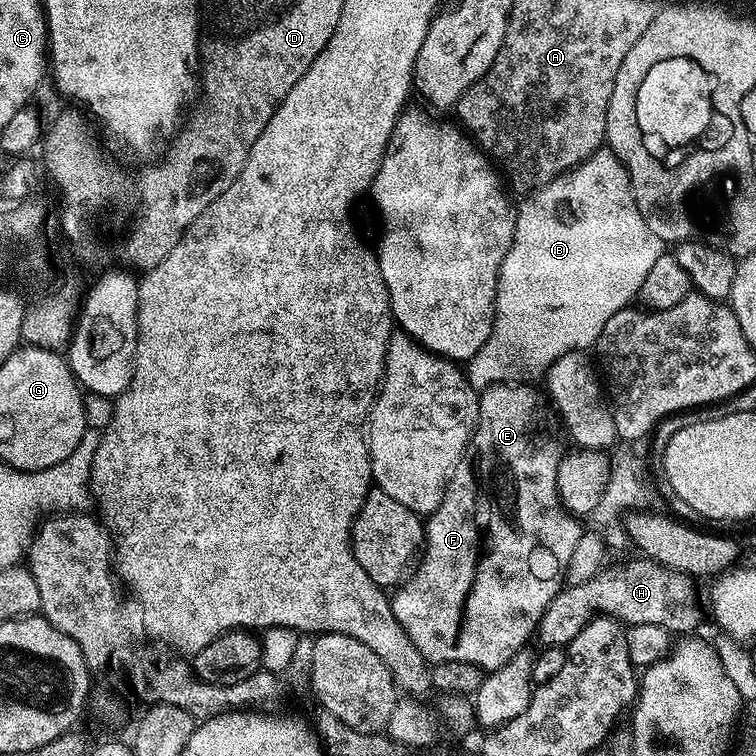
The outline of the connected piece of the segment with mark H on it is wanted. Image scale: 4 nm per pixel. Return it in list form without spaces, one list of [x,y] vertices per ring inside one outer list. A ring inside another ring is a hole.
[[[640,558],[629,568],[601,570],[584,585],[569,585],[550,602],[542,614],[538,640],[549,648],[564,648],[586,626],[593,616],[611,616],[625,626],[657,624],[673,634],[692,634],[700,624],[700,604],[696,601],[696,584],[693,577],[673,568]]]

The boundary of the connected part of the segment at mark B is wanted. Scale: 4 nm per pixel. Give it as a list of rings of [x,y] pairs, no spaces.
[[[610,150],[595,152],[593,156],[581,162],[577,168],[563,172],[561,176],[551,180],[544,188],[537,188],[525,200],[528,201],[516,208],[514,238],[510,250],[502,262],[500,277],[496,283],[496,317],[492,323],[492,336],[486,342],[486,346],[482,346],[482,350],[478,350],[478,354],[474,354],[474,358],[467,361],[466,364],[466,375],[470,386],[477,390],[486,389],[492,384],[499,384],[505,379],[504,360],[508,364],[514,363],[515,360],[521,360],[528,368],[547,370],[555,360],[562,358],[562,354],[591,349],[602,334],[606,322],[610,322],[610,318],[614,318],[614,314],[618,314],[618,310],[629,307],[639,297],[640,287],[646,279],[646,274],[650,274],[654,262],[658,262],[658,258],[665,255],[666,252],[664,241],[658,238],[658,234],[654,234],[654,230],[650,230],[650,226],[646,226],[646,218],[642,218],[642,214],[634,202],[632,188],[628,185],[628,171],[624,168],[624,163]]]

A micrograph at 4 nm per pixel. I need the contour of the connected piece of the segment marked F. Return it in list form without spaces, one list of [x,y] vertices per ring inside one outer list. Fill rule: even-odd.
[[[468,458],[456,465],[442,502],[427,517],[422,563],[390,598],[399,625],[429,665],[441,664],[444,656],[452,656],[452,636],[456,636],[460,600],[464,600],[464,592],[468,592],[468,580],[472,580],[472,560],[476,560],[472,500],[476,500],[476,488],[472,488],[471,466],[472,461]]]

